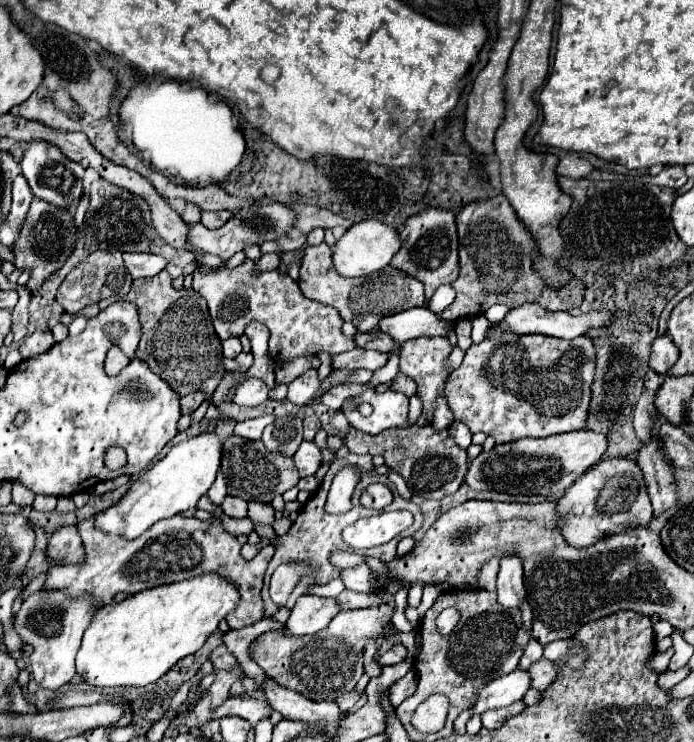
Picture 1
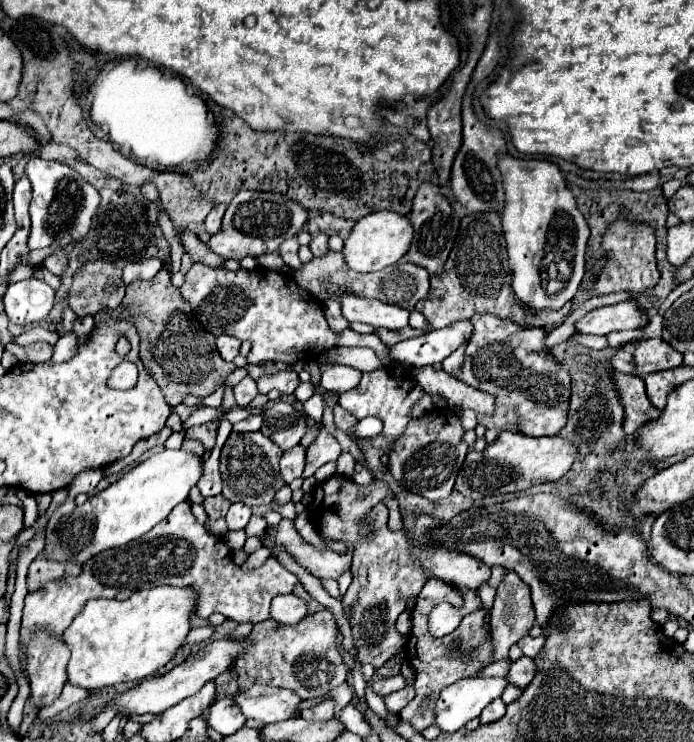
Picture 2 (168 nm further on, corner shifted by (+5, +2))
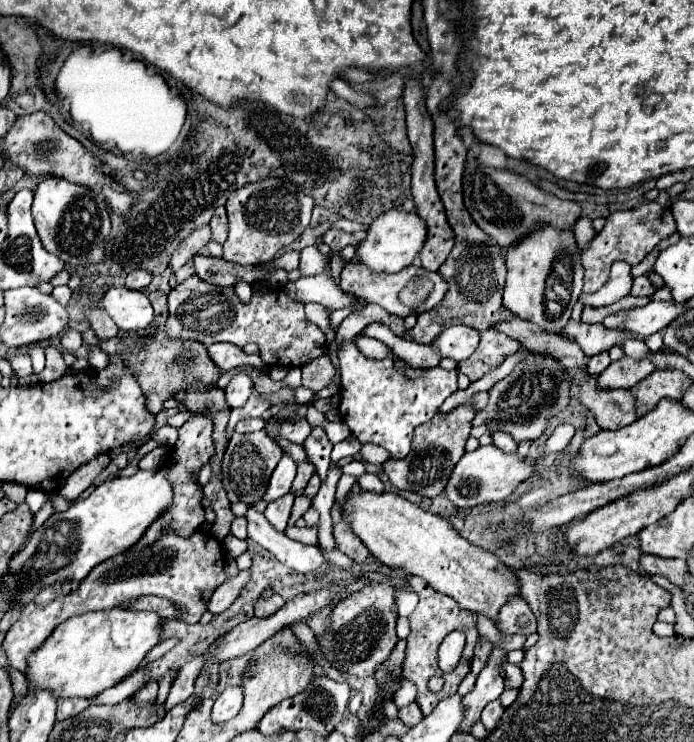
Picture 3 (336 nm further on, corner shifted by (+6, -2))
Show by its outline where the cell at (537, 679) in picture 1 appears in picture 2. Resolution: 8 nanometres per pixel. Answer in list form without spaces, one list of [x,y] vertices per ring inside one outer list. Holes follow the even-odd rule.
[[[522,656],[520,660],[512,662],[512,668],[508,670],[506,678],[508,678],[514,686],[518,686],[518,688],[524,690],[524,688],[528,688],[528,684],[532,682],[534,674],[536,674],[536,664],[534,664],[534,660],[528,658],[528,656]]]

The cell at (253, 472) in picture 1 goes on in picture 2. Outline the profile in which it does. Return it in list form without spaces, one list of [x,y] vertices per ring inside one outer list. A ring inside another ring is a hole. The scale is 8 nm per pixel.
[[[232,432],[222,448],[220,458],[220,472],[222,472],[222,496],[230,502],[244,502],[248,506],[262,506],[270,504],[276,492],[284,486],[278,462],[282,450],[270,440],[264,438],[260,432]]]

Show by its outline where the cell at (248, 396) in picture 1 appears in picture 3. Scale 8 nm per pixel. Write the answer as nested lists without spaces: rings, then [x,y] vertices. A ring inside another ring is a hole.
[[[237,374],[231,378],[231,382],[225,386],[225,398],[229,408],[239,408],[247,402],[247,398],[253,392],[253,382],[247,374]]]

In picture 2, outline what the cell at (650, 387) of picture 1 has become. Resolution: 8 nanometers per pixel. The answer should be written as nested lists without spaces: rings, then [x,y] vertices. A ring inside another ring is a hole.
[[[624,348],[620,350],[614,358],[612,358],[612,366],[618,370],[618,372],[626,372],[626,374],[636,374],[636,368],[634,368],[634,360],[632,360],[632,348]]]

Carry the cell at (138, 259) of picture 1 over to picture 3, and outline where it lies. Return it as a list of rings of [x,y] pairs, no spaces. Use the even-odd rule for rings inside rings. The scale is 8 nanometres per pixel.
[[[135,270],[127,276],[127,288],[129,290],[143,290],[147,288],[151,282],[151,274],[147,274],[145,270]]]

